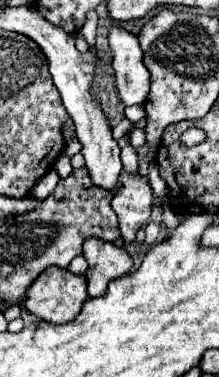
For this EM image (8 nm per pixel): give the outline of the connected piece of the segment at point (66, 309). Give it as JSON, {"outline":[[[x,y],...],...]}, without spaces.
{"outline":[[[49,267],[27,289],[27,311],[51,323],[73,321],[81,305],[87,301],[85,275],[75,275],[67,269]]]}

